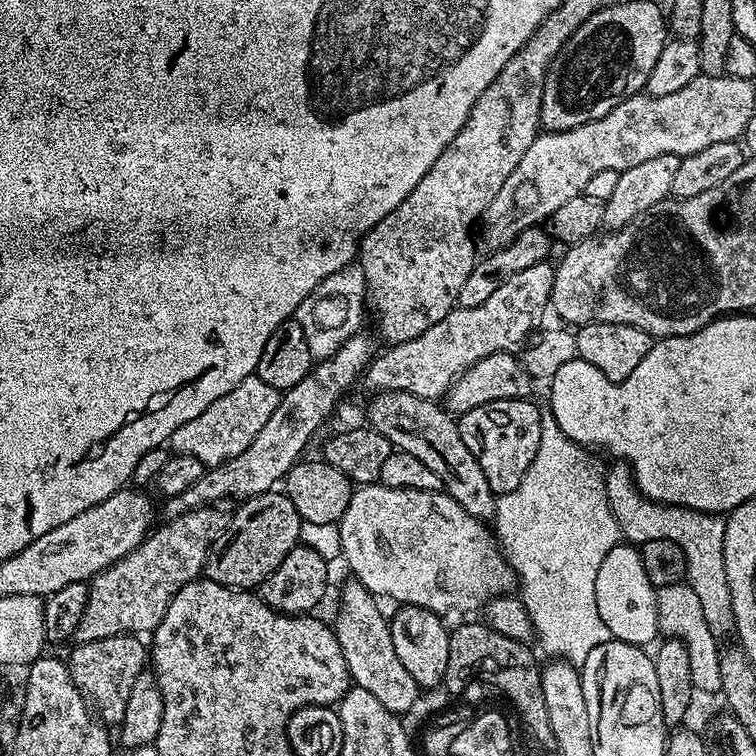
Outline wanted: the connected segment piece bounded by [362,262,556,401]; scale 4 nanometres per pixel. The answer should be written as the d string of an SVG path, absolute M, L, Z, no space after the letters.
M551 263L535 264L512 275L511 278L506 278L506 282L502 282L502 286L498 286L498 290L494 290L494 294L490 294L490 298L482 302L482 306L453 307L452 312L442 318L442 322L434 322L434 326L418 334L418 338L385 347L385 352L381 356L379 353L363 373L363 383L373 384L376 392L409 392L427 400L439 401L447 393L448 387L467 368L474 366L474 362L482 362L486 354L495 352L515 353L541 327L540 319L543 318L544 311L547 313L550 308L555 273L555 267Z

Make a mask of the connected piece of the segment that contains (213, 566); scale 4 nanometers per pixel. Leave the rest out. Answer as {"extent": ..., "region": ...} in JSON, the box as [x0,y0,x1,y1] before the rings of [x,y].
{"extent":[203,490,302,590],"region":[[[280,490],[250,496],[237,508],[240,509],[225,523],[223,534],[213,542],[212,549],[208,552],[208,561],[204,564],[203,575],[227,588],[256,590],[270,574],[274,574],[274,570],[278,570],[278,566],[282,566],[282,558],[286,558],[286,554],[290,554],[290,550],[301,543],[302,521],[298,510],[294,510],[294,502],[290,502],[288,495]]]}

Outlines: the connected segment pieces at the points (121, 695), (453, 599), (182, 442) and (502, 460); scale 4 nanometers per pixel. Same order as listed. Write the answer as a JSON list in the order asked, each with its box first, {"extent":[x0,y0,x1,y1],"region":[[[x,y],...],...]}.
[{"extent":[66,634,146,726],"region":[[[136,634],[98,638],[94,642],[76,644],[73,652],[66,656],[74,686],[80,688],[80,693],[88,701],[93,713],[105,725],[118,726],[124,720],[130,686],[134,686],[138,674],[145,671],[146,644],[140,640],[143,639]]]},{"extent":[338,482,518,614],"region":[[[379,482],[357,487],[350,498],[350,506],[346,506],[346,514],[342,514],[338,531],[340,548],[344,551],[351,575],[375,597],[389,596],[400,606],[416,604],[437,614],[479,613],[488,601],[509,595],[518,584],[493,529],[477,516],[466,514],[466,510],[462,510],[462,506],[443,490],[427,492],[417,488],[387,488]]]},{"extent":[170,374,281,469],"region":[[[255,374],[242,378],[242,382],[238,382],[238,386],[230,390],[230,394],[222,394],[222,398],[218,398],[218,402],[213,402],[211,406],[206,406],[206,410],[202,410],[198,418],[174,430],[170,441],[171,451],[198,458],[205,469],[217,468],[230,458],[238,458],[238,454],[242,454],[242,450],[246,450],[246,446],[250,446],[250,442],[258,438],[258,430],[262,430],[270,414],[274,414],[281,395],[281,389],[266,386],[266,382],[262,382],[262,378]]]},{"extent":[459,398,542,496],"region":[[[525,398],[486,402],[486,406],[478,406],[459,417],[462,442],[466,442],[470,454],[478,458],[478,466],[482,466],[486,482],[490,482],[490,490],[497,496],[514,490],[518,482],[522,482],[522,474],[530,470],[534,454],[538,454],[538,438],[542,438],[541,409],[535,408],[530,401]]]}]

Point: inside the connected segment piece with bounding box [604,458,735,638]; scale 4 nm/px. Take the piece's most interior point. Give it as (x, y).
(701, 534)

